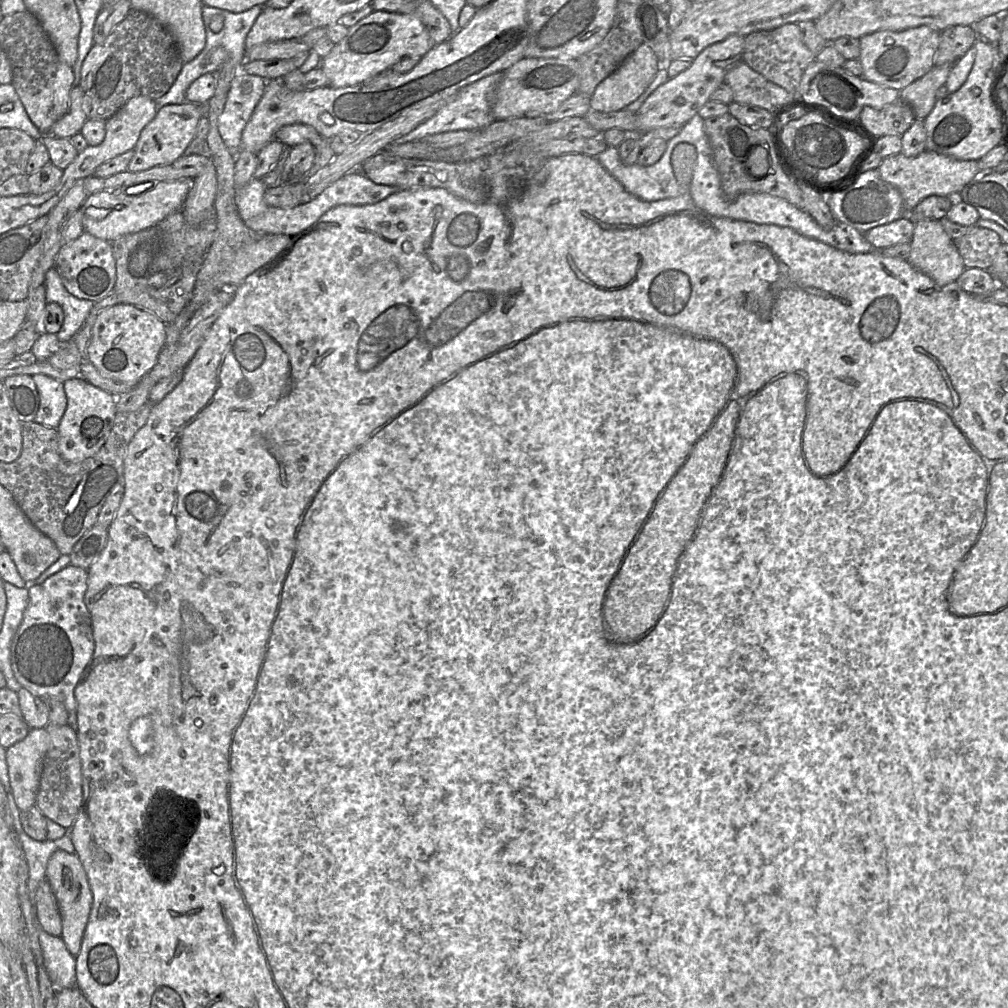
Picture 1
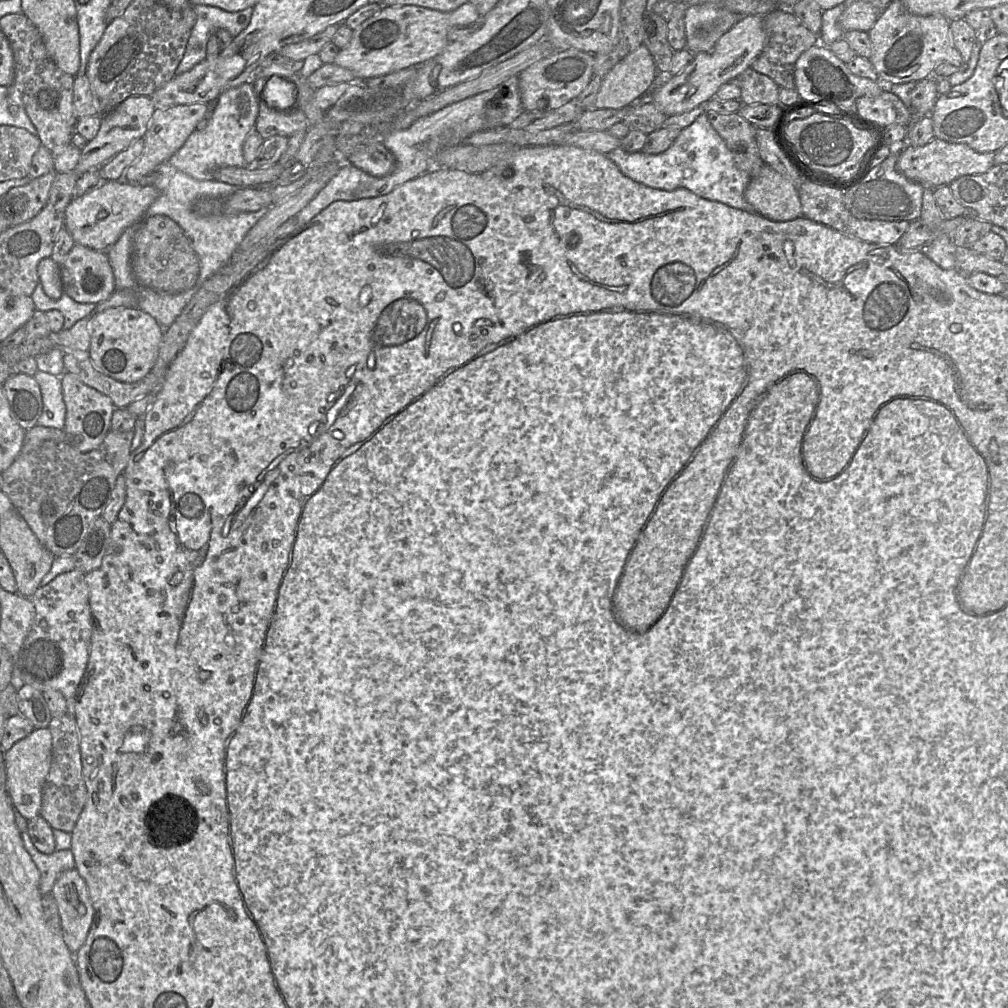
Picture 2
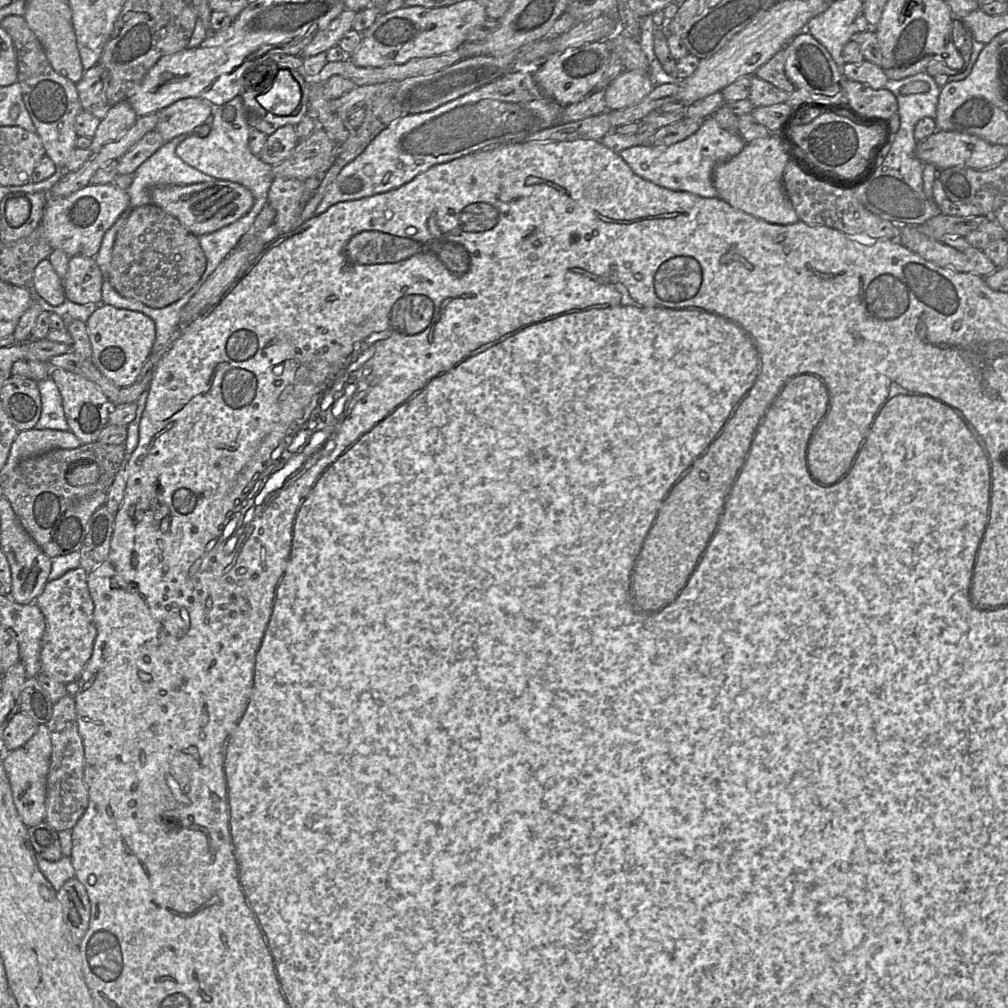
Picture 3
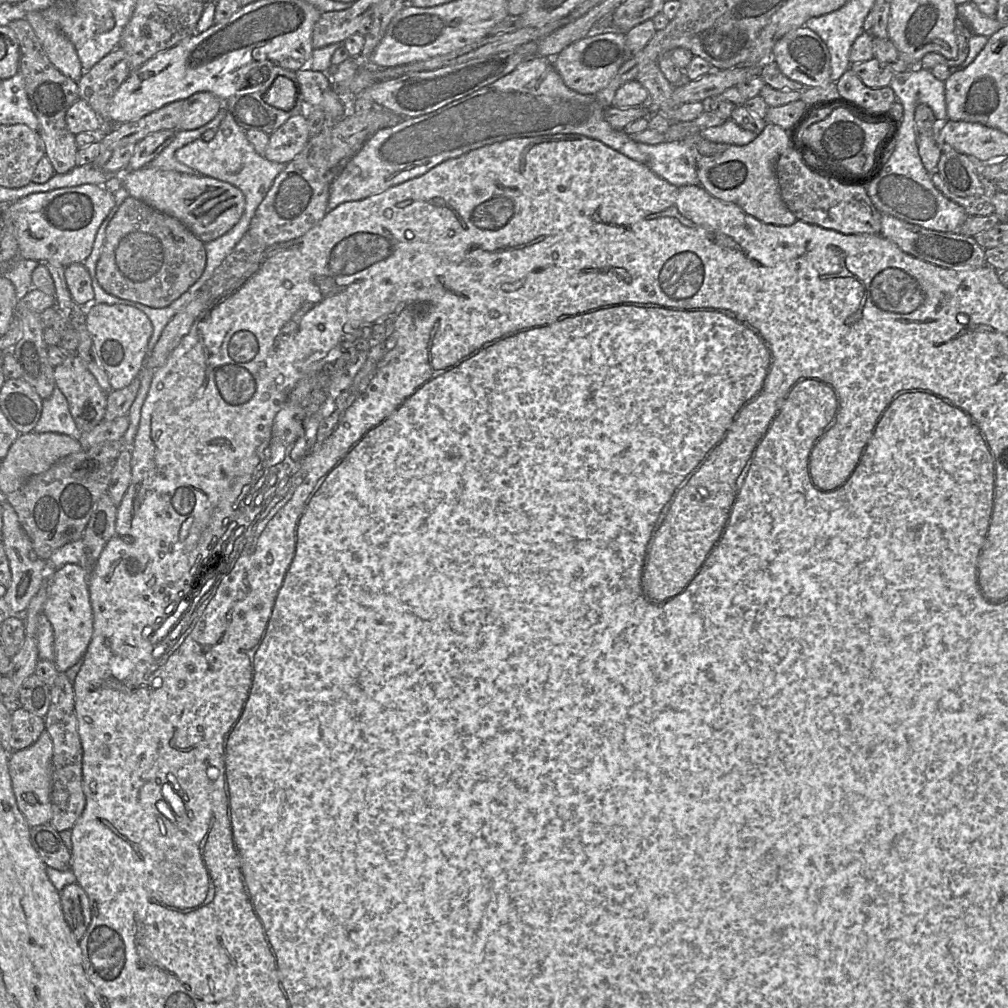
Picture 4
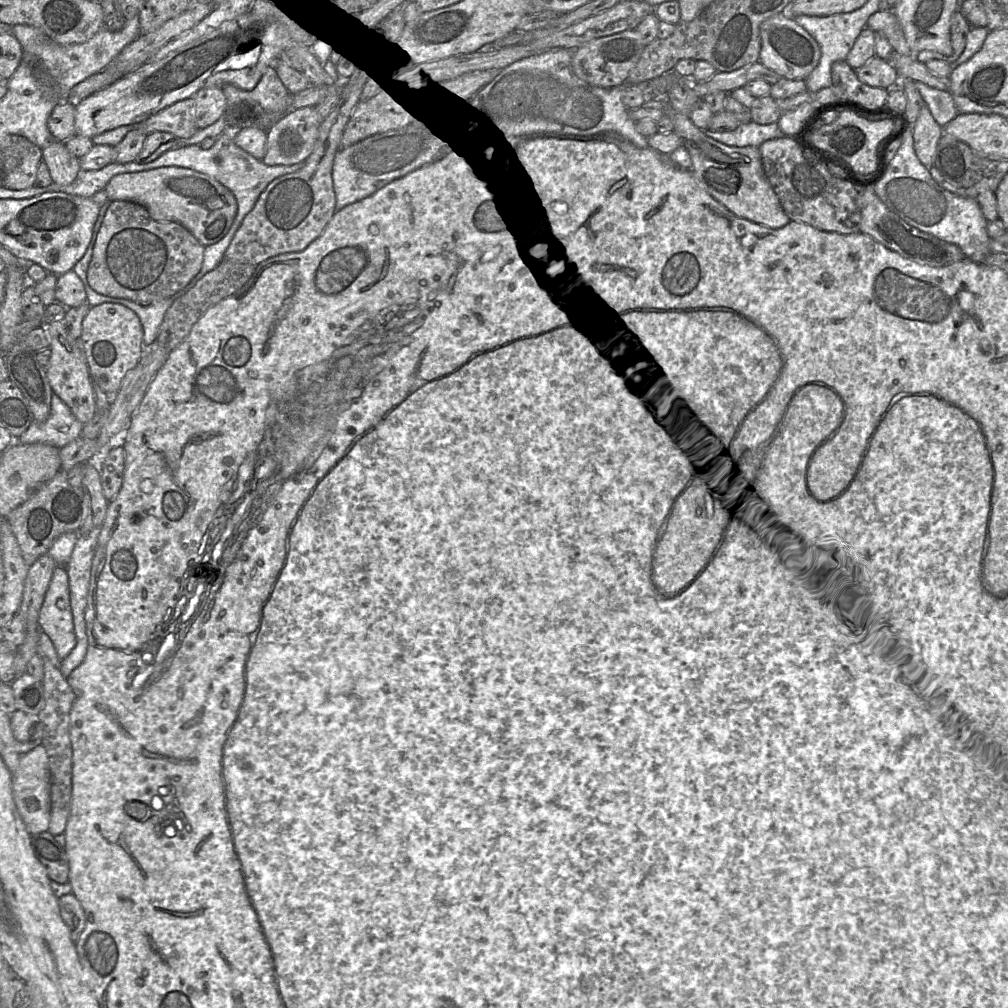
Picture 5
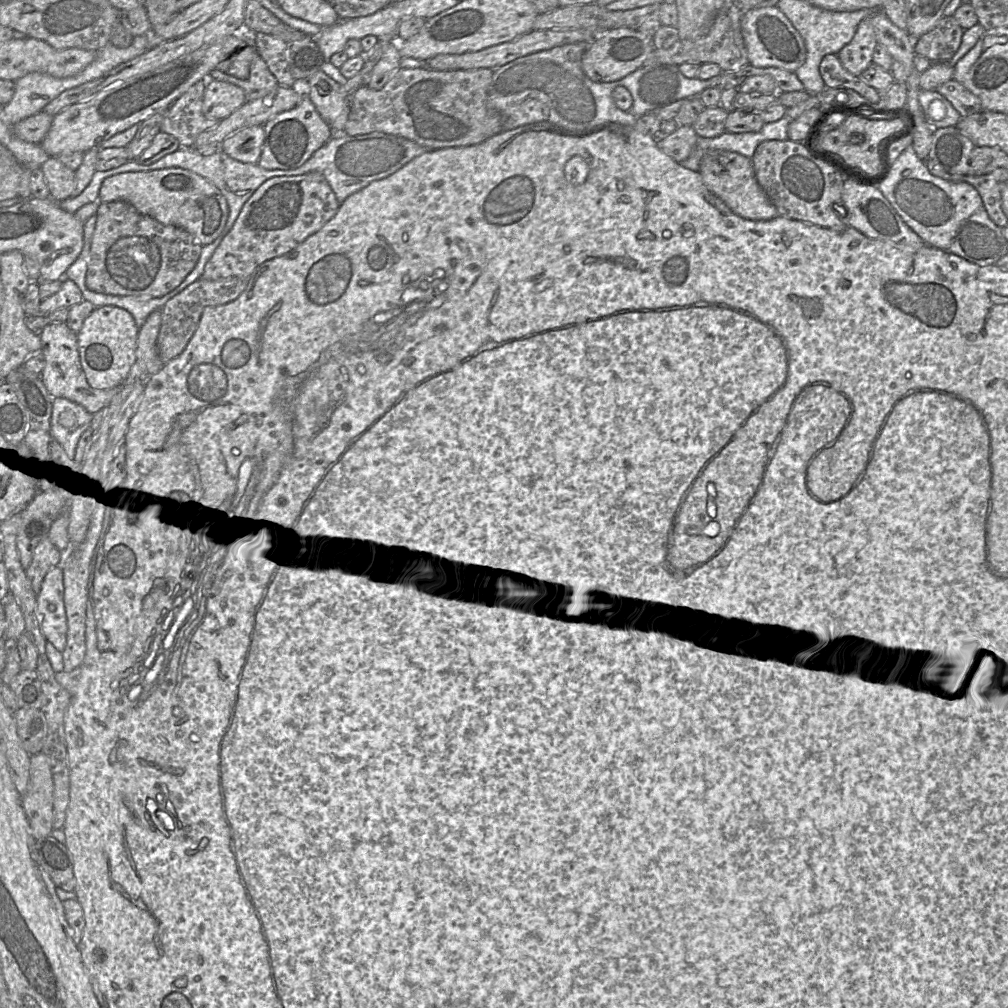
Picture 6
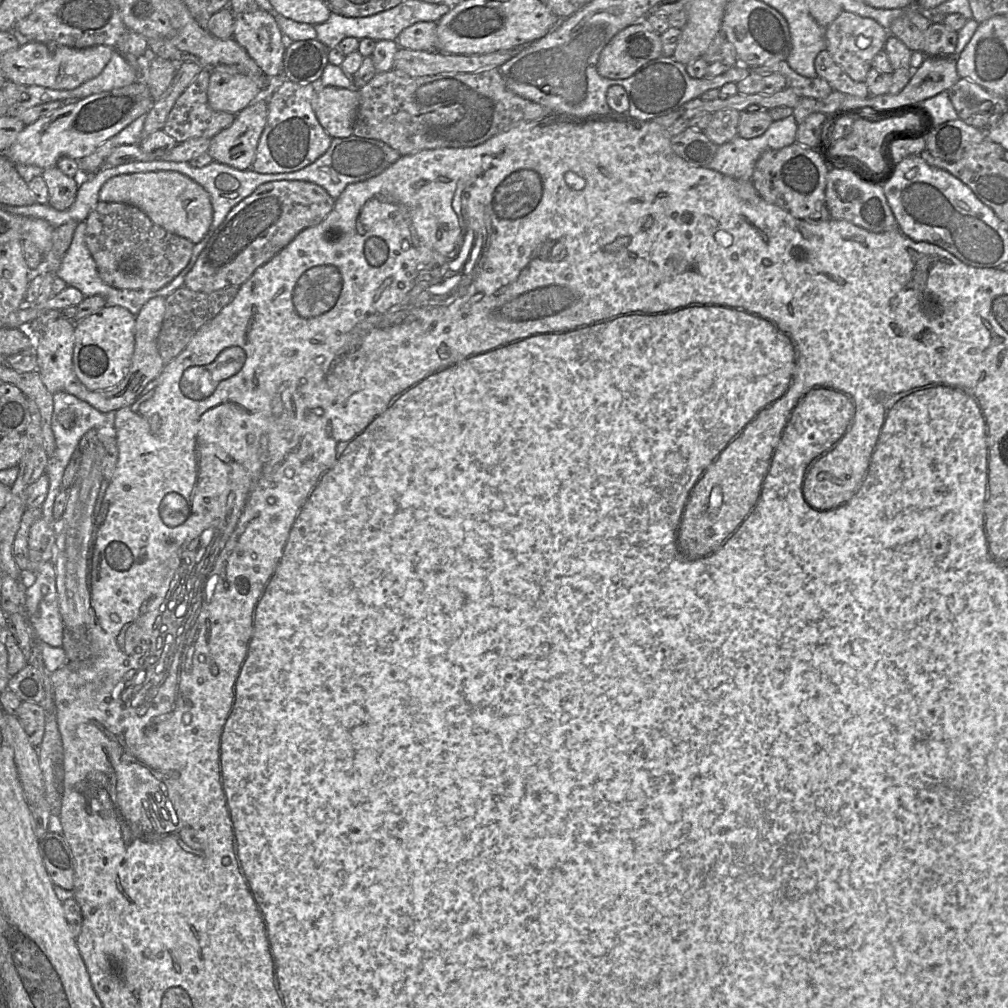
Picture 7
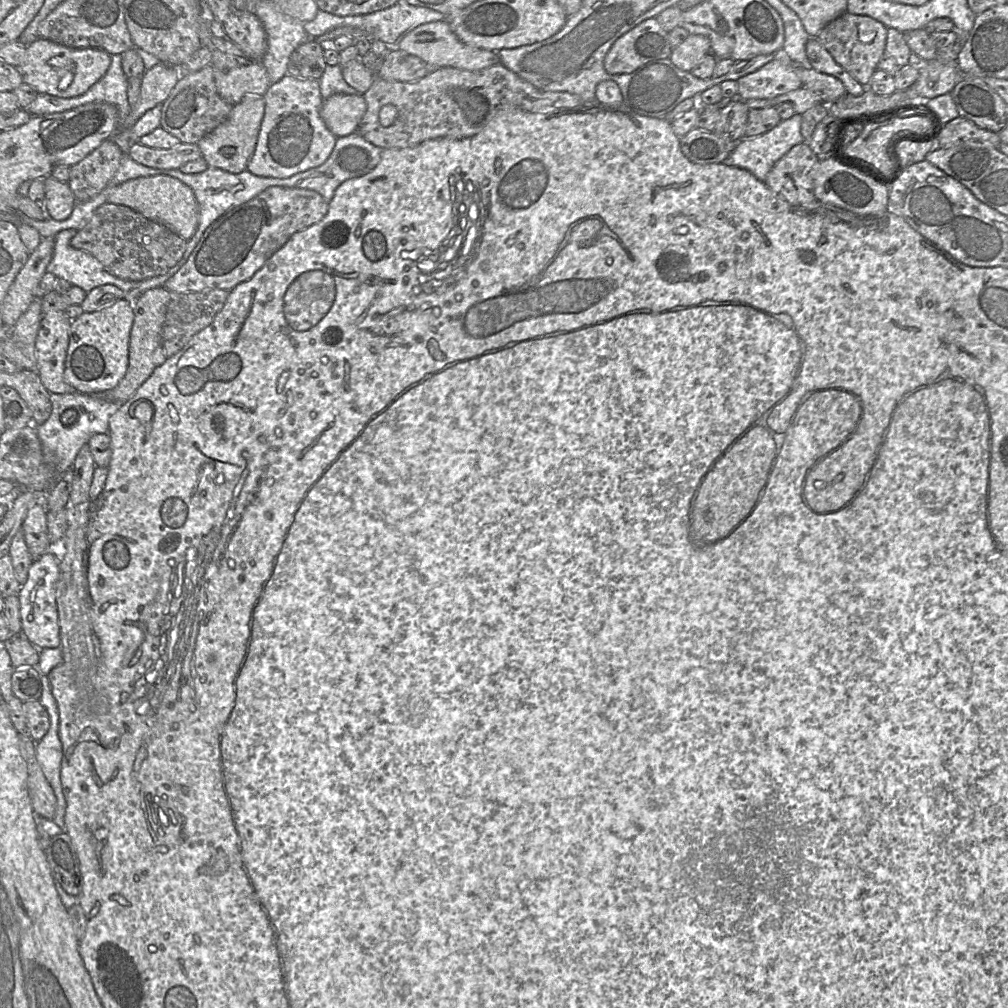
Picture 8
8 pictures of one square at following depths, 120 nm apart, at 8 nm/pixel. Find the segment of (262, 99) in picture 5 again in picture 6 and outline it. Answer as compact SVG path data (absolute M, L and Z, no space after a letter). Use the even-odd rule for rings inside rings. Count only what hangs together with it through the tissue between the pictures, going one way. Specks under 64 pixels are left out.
M256 54L251 62L247 79L242 80L217 69L210 72L209 78L229 82L242 88L247 102L262 98L279 86L277 79L259 54Z

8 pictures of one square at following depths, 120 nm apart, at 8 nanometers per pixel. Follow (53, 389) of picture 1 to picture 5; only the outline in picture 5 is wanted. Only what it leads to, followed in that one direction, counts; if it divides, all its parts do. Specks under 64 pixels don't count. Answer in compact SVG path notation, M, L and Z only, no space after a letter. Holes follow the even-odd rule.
M53 393L48 419L45 422L34 421L14 441L22 444L46 443L61 449L81 436L83 426L69 406Z

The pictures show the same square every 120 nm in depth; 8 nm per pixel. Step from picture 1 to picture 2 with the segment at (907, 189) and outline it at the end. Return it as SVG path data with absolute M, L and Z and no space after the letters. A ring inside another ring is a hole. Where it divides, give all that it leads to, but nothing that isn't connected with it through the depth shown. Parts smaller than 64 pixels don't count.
M934 138L924 146L906 145L900 152L897 170L924 188L935 189L942 185L949 185L961 176L986 173L995 165L994 154L993 152L980 153L966 144L950 143Z

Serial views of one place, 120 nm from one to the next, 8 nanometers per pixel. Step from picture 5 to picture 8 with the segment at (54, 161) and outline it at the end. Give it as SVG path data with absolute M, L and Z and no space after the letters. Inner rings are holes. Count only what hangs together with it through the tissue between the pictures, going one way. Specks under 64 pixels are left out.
M51 174L43 179L45 192L45 212L56 221L66 220L77 203L67 182L60 182Z

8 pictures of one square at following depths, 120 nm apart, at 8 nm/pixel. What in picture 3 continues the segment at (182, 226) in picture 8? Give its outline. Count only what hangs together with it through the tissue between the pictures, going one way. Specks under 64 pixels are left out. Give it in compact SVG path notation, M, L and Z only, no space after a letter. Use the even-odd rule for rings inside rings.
M226 180L155 186L150 190L150 197L153 204L177 218L198 237L236 222L246 215L254 204L254 197L246 187Z

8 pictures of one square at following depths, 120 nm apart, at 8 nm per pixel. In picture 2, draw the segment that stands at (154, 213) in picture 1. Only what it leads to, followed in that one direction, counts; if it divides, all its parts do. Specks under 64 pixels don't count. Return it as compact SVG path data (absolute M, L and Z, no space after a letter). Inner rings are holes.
M103 181L91 192L72 199L65 210L64 227L75 243L106 251L128 227L144 217L158 195L158 190L152 184L143 187L126 181Z

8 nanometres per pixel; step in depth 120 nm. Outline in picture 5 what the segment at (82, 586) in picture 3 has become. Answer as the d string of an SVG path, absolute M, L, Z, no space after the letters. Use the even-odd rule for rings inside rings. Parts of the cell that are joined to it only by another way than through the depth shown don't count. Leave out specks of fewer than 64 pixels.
M57 566L54 570L40 609L39 624L40 631L51 639L59 658L65 659L77 642L65 566Z

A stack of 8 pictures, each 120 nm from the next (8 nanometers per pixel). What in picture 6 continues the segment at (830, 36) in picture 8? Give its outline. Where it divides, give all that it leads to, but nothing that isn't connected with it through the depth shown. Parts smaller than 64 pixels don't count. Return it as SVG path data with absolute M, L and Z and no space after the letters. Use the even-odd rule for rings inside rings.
M870 19L862 20L853 39L838 53L843 67L855 76L860 76L872 63L877 39Z

